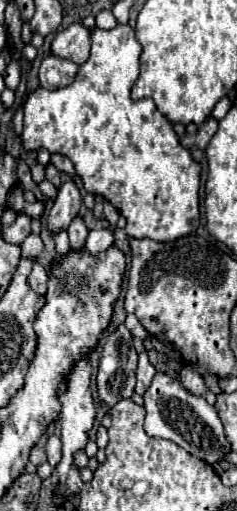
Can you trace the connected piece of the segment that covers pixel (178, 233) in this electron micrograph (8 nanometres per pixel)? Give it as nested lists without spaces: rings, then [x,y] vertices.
[[[117,25],[109,31],[95,29],[91,57],[79,65],[75,81],[61,89],[37,87],[25,101],[21,141],[27,153],[37,153],[43,147],[51,155],[59,153],[69,157],[75,165],[75,173],[83,181],[83,189],[103,195],[127,219],[127,235],[147,237],[153,241],[175,241],[195,233],[201,223],[201,165],[191,157],[189,149],[179,143],[173,123],[155,107],[151,99],[131,99],[131,87],[139,77],[141,53],[143,47],[135,39],[135,31],[129,25]]]

